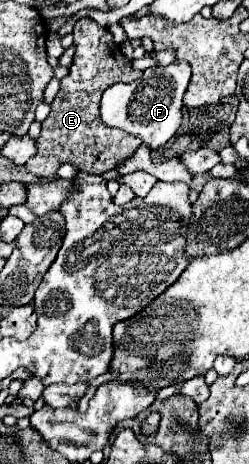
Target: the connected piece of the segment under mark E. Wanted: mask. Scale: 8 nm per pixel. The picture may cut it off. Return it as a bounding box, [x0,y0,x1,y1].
[26,17,142,179]

